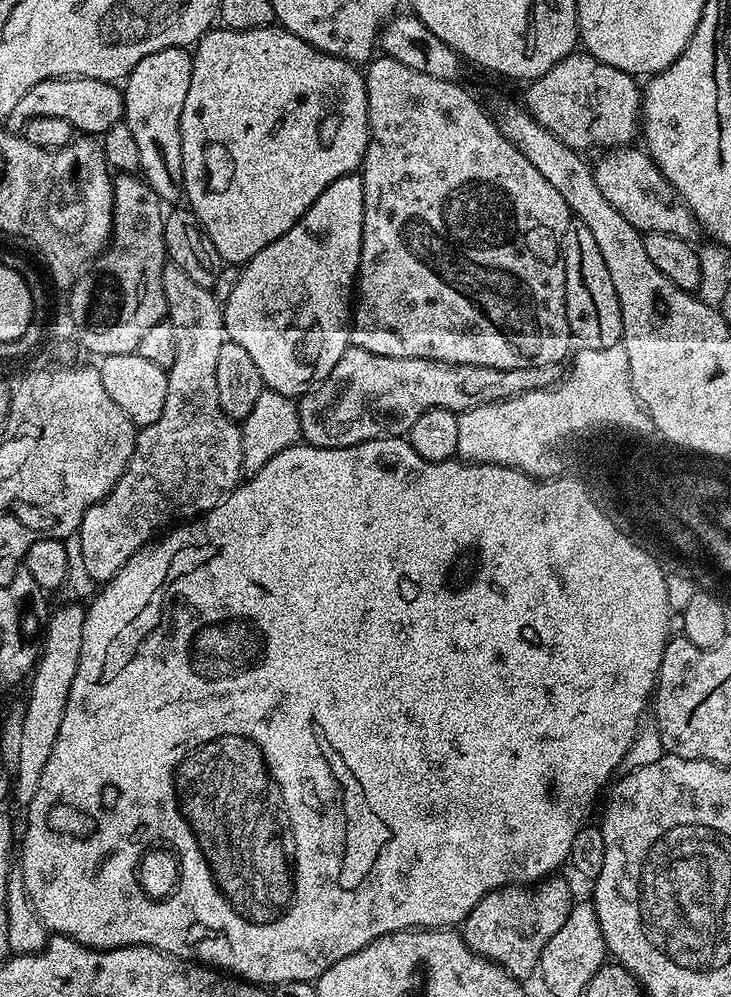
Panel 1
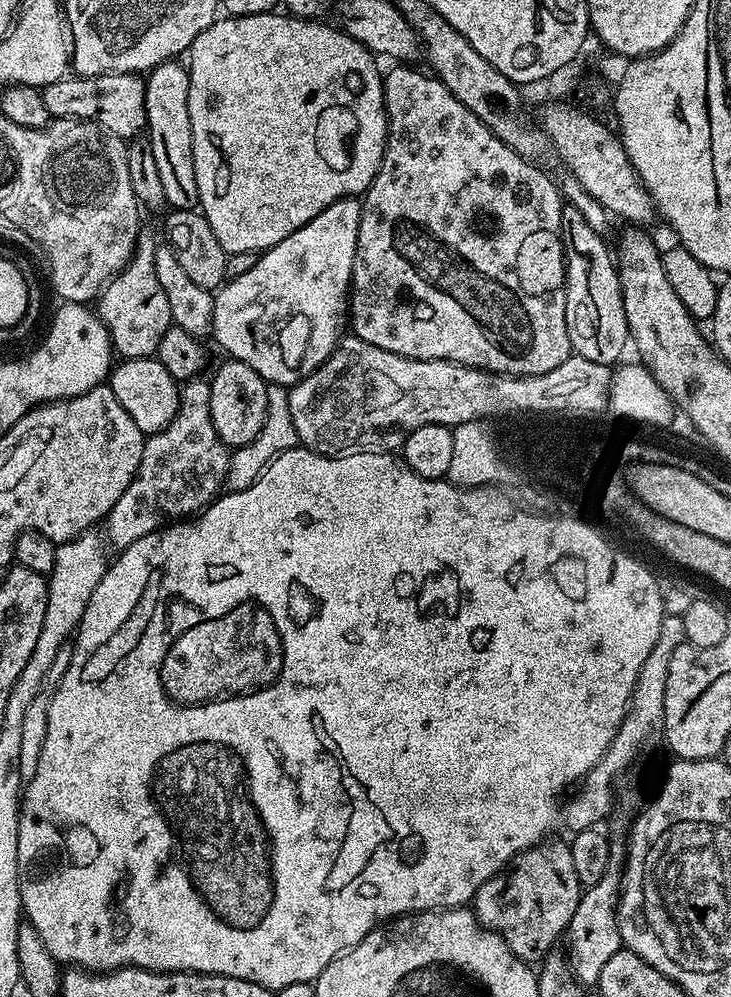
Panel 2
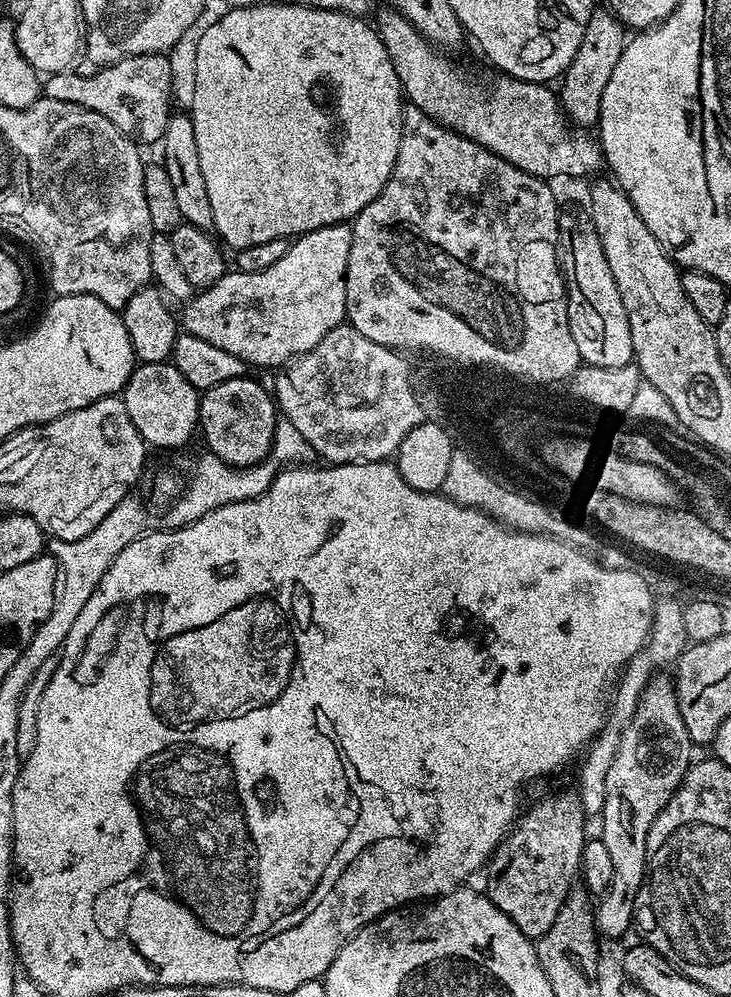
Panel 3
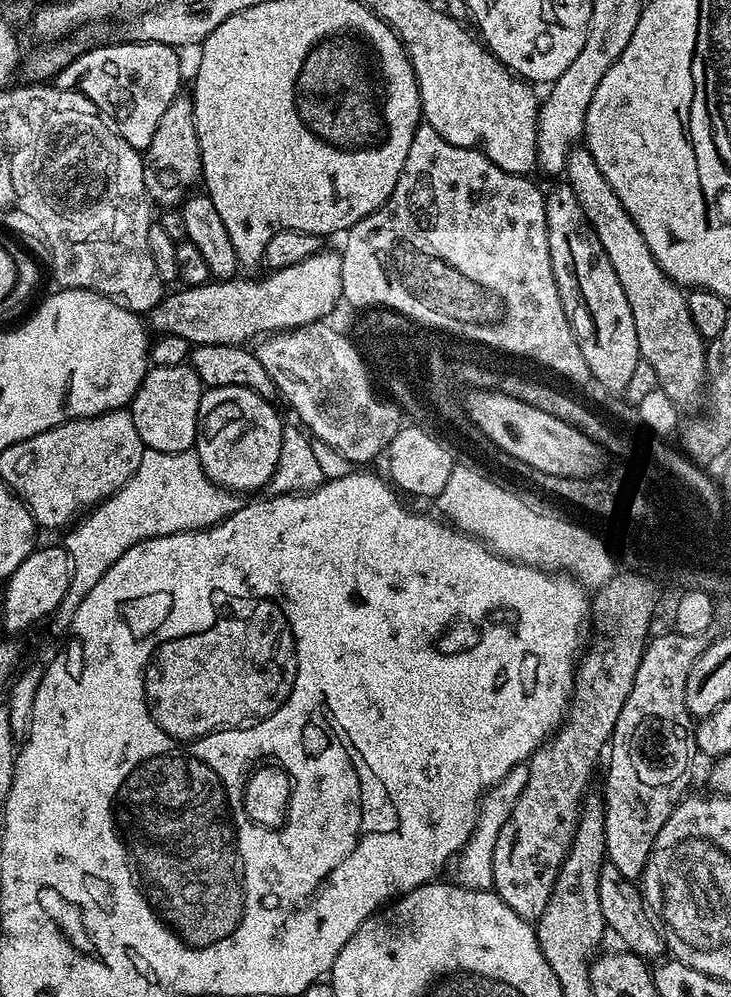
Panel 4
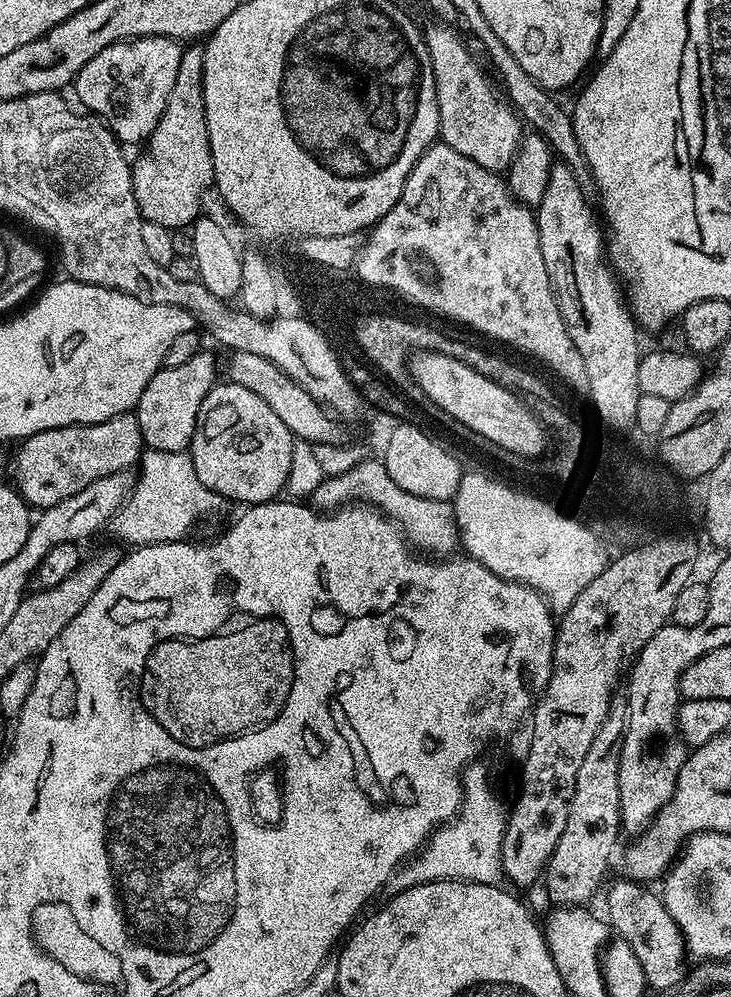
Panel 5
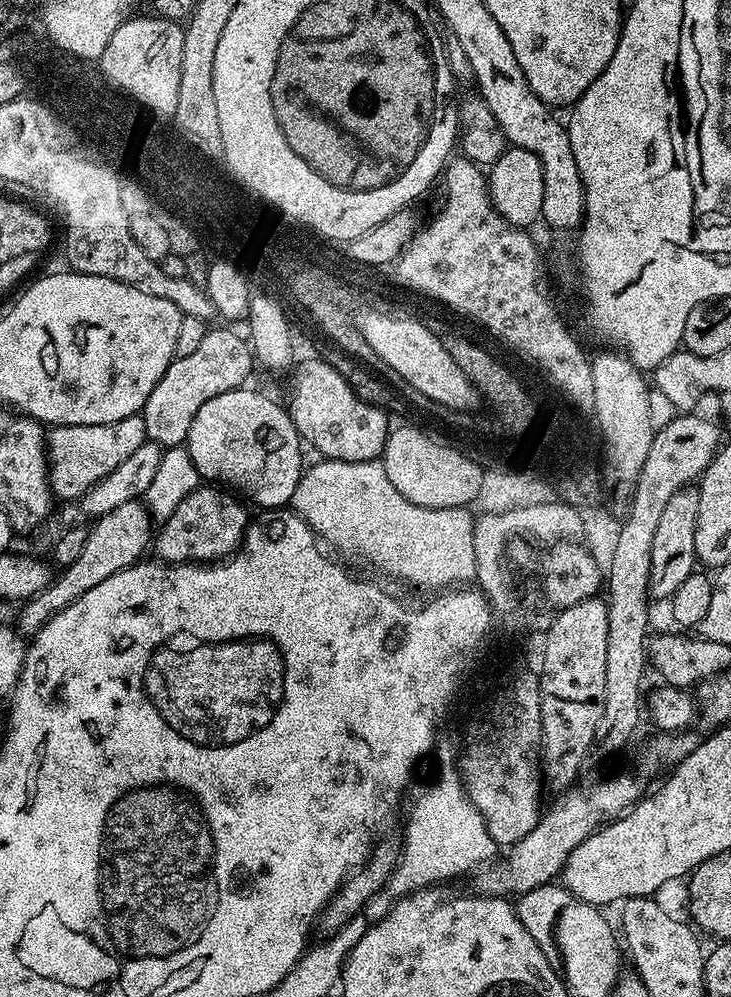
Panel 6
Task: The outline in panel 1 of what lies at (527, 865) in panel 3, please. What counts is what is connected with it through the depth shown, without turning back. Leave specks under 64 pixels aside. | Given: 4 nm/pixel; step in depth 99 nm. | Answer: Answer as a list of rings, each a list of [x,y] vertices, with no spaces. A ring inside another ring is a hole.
[[[553,874],[531,886],[508,884],[488,892],[470,910],[464,919],[462,935],[466,946],[480,956],[505,968],[515,980],[527,981],[527,976],[540,967],[542,950],[546,942],[562,930],[574,903],[572,892],[563,880],[563,875]]]

